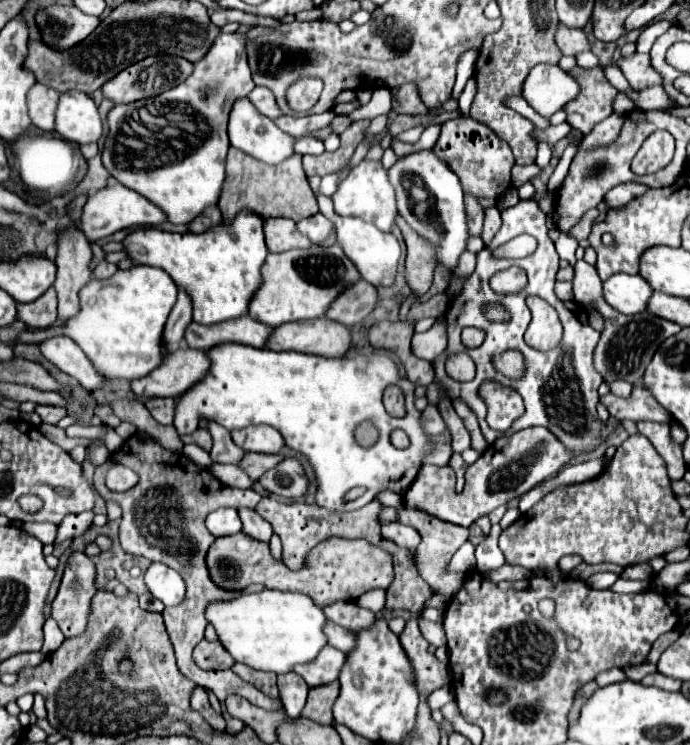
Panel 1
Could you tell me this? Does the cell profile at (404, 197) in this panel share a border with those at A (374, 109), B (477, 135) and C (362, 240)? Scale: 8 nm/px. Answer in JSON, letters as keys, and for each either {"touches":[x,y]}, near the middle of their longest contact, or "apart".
{"A":"apart","B":{"touches":[450,168]},"C":"apart"}

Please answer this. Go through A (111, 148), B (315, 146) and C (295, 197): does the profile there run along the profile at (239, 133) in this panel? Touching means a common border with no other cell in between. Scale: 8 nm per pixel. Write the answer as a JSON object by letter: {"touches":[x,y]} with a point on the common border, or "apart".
{"A":{"touches":[229,114]},"B":{"touches":[293,146]},"C":{"touches":[260,159]}}

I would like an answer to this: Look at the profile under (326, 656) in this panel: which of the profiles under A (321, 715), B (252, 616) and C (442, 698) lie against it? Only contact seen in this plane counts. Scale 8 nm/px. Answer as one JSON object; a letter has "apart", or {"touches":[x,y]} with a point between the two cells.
{"A":{"touches":[324,683]},"B":{"touches":[309,661]},"C":"apart"}

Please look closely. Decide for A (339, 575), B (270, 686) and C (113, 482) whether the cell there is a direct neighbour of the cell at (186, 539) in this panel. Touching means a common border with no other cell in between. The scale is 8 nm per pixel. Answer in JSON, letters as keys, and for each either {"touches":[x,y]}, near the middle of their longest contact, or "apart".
{"A":{"touches":[211,577]},"B":{"touches":[254,686]},"C":{"touches":[127,467]}}

